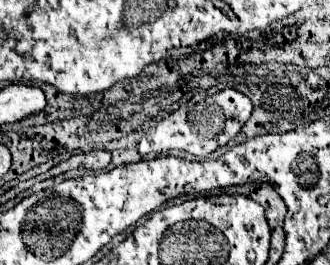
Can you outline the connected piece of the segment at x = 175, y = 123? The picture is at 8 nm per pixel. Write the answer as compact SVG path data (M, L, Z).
M222 89L216 95L196 93L192 95L190 101L186 101L168 117L158 121L156 127L148 129L138 143L138 151L164 153L180 149L196 157L206 157L208 153L216 151L216 147L224 147L232 137L236 137L244 127L244 123L250 119L250 113L252 113L252 101L236 89Z

